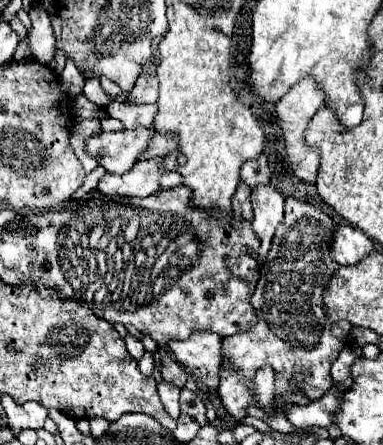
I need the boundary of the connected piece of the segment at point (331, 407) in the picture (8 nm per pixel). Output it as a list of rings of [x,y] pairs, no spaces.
[[[334,386],[316,402],[298,406],[298,404],[288,404],[288,420],[296,426],[296,428],[310,428],[310,426],[320,426],[320,428],[328,428],[334,423],[336,410],[338,409],[338,398],[341,393]]]

